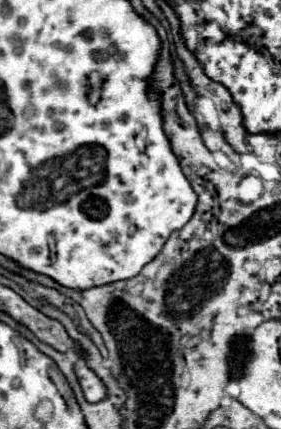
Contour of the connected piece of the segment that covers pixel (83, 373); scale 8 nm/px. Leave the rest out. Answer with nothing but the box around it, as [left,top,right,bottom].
[75,357,107,403]

